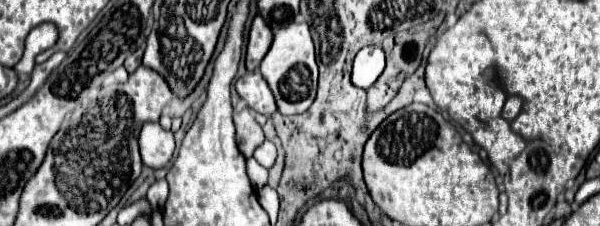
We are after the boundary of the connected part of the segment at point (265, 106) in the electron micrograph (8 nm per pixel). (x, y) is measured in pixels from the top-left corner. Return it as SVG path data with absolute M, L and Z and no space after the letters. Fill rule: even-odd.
M251 71L243 75L241 79L237 79L235 87L237 87L237 93L247 101L247 105L253 111L263 115L273 115L277 111L275 97L259 71Z

